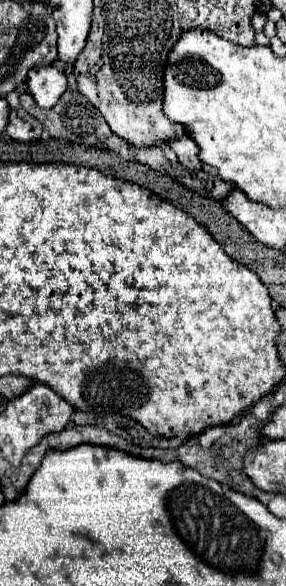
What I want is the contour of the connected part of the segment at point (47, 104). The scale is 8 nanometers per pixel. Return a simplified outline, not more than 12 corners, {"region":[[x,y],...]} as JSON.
{"region":[[54,64],[30,68],[28,92],[52,108],[66,92],[66,76]]}

